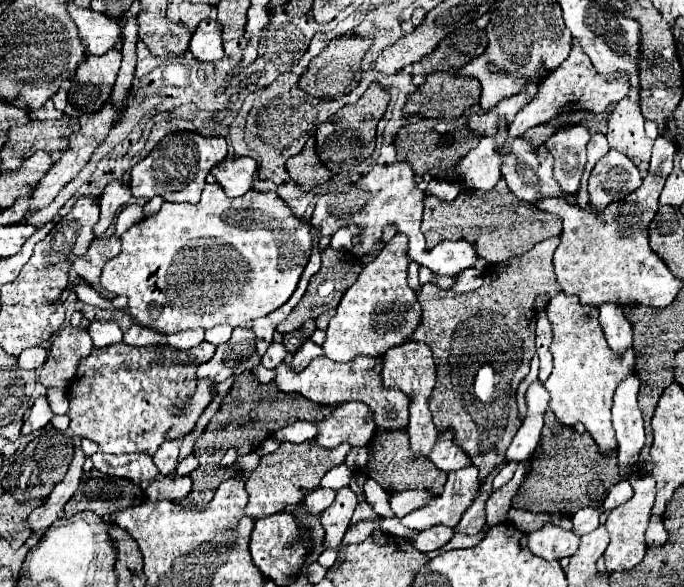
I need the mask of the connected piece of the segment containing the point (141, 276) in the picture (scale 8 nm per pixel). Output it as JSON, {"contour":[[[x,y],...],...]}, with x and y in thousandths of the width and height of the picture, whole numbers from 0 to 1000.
{"contour":[[[316,310],[301,313],[289,348],[240,344],[228,368],[211,371],[181,395],[175,402],[175,433],[152,453],[146,474],[149,491],[173,504],[187,504],[190,518],[184,535],[190,535],[196,549],[237,569],[313,559],[322,552],[336,552],[342,559],[363,555],[368,545],[418,518],[430,501],[459,419],[456,388],[456,382],[430,368],[404,327],[363,324],[351,337],[333,337]]]}

